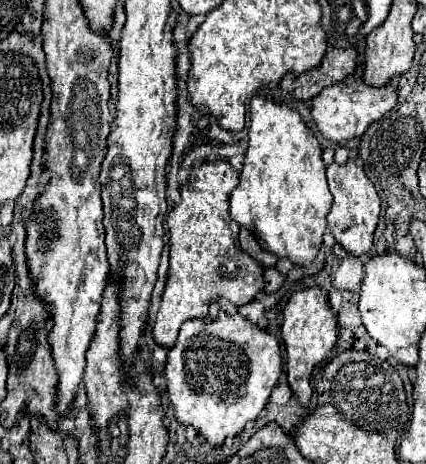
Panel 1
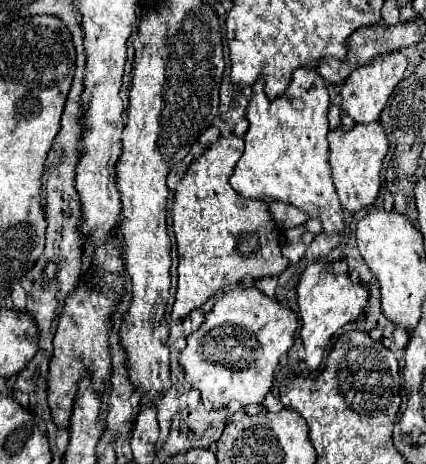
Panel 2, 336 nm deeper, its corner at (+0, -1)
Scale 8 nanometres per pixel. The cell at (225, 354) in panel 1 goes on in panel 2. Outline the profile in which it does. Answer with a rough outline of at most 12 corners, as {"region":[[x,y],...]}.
{"region":[[257,288],[215,298],[179,354],[201,400],[261,404],[295,312]]}

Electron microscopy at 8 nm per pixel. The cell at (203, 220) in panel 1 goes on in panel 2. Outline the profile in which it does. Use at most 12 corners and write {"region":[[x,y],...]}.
{"region":[[243,138],[193,160],[175,188],[185,318],[227,284],[289,260],[269,202],[235,194]]}

